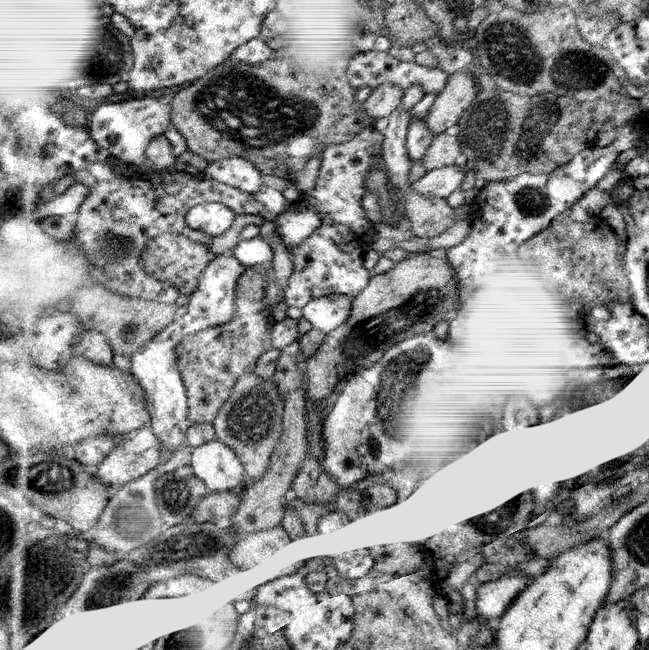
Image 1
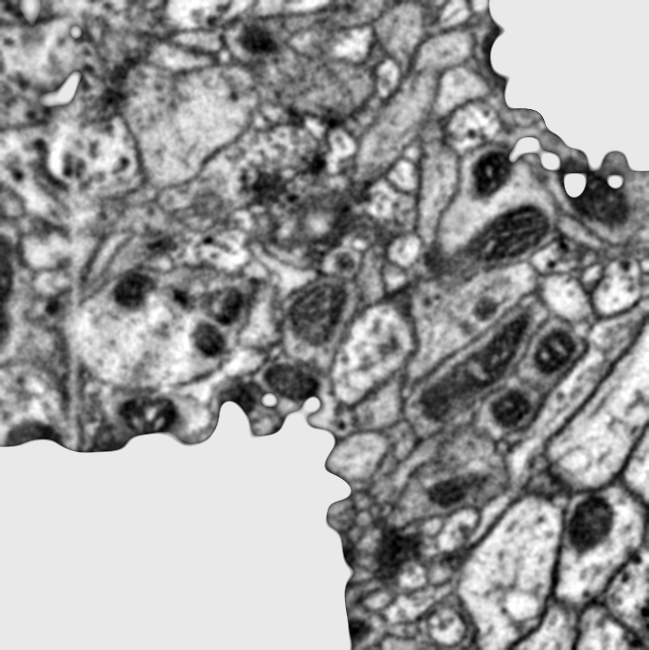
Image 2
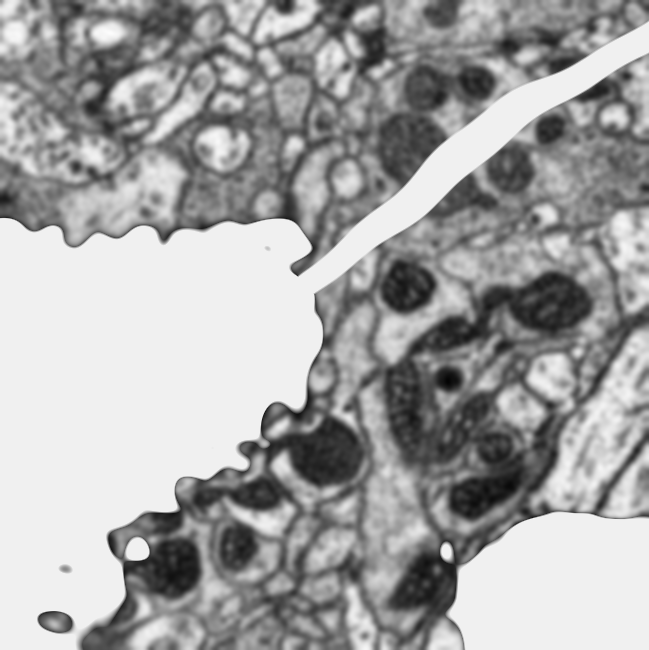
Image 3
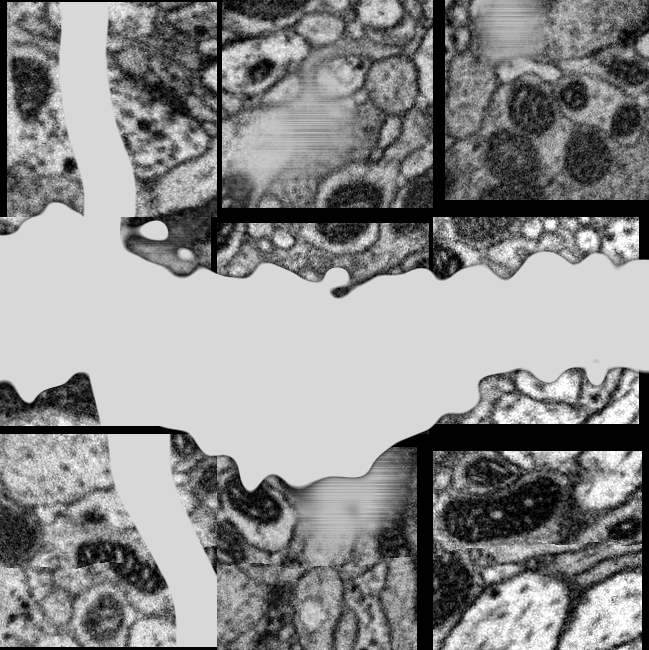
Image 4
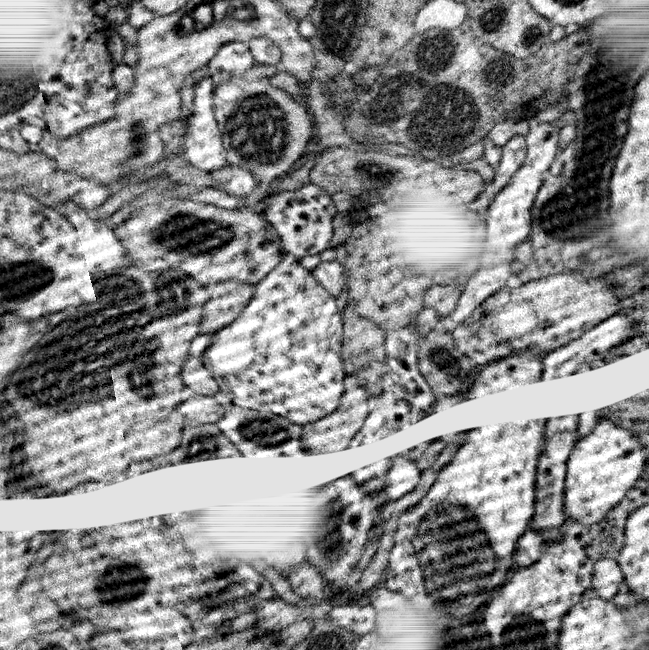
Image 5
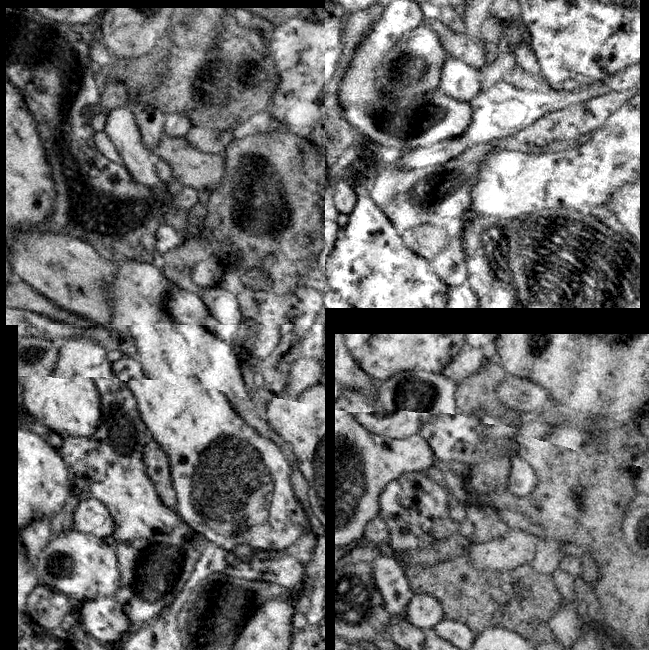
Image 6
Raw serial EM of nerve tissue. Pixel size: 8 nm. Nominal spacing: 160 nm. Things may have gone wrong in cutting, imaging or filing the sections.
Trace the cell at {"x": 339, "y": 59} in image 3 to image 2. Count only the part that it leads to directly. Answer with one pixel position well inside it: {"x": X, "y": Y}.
{"x": 454, "y": 14}

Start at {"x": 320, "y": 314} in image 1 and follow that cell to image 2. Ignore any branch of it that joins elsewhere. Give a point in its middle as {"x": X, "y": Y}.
{"x": 403, "y": 250}

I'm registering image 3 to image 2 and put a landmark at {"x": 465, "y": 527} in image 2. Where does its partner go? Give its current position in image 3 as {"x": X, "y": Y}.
{"x": 406, "y": 633}

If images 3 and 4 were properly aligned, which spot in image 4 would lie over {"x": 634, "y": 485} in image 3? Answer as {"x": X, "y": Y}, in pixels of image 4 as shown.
{"x": 637, "y": 523}

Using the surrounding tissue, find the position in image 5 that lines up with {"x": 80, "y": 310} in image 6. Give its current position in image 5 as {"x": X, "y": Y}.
{"x": 598, "y": 313}

